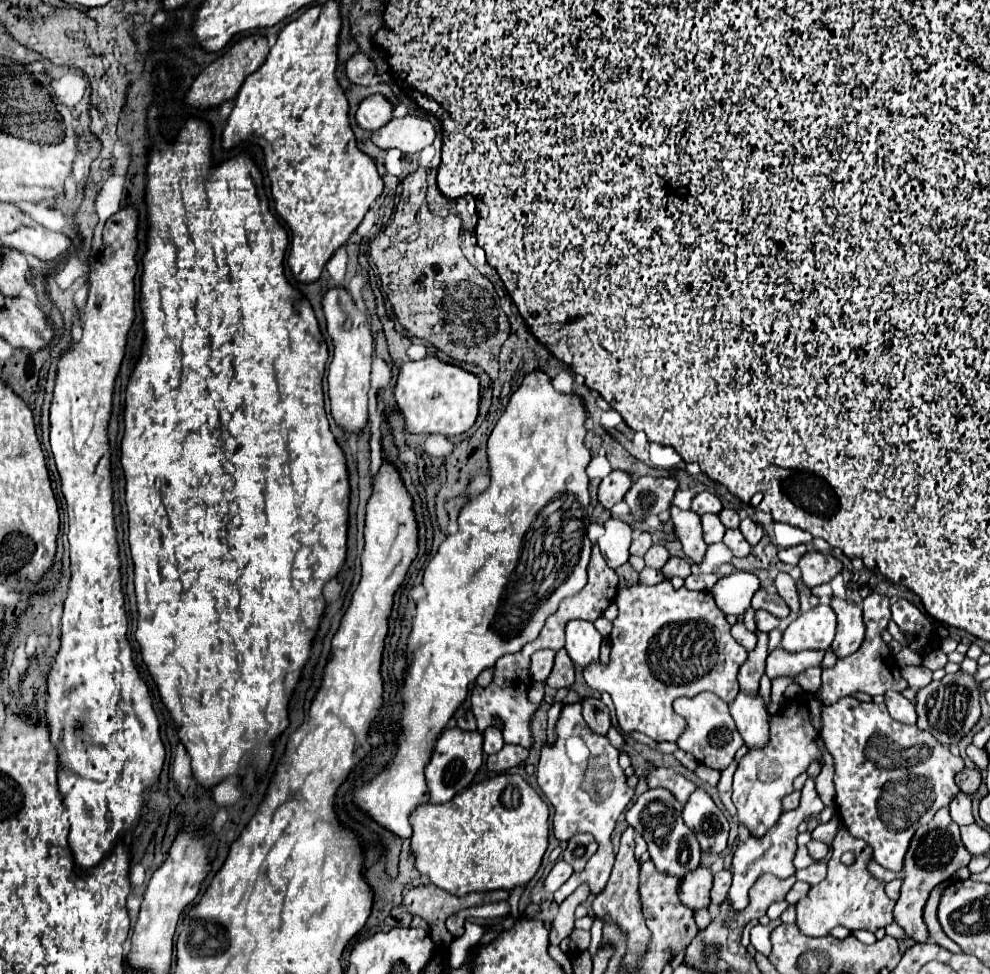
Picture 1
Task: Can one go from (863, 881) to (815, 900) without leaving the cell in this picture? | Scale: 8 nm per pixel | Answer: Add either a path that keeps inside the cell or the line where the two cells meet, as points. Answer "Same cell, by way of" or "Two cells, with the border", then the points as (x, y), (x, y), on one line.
Same cell, by way of (850, 899)

